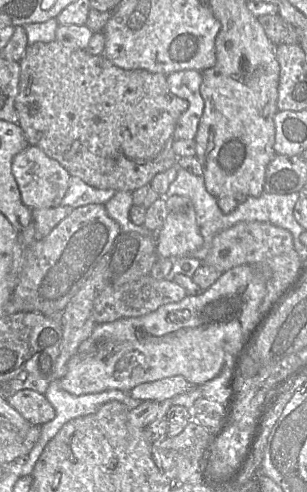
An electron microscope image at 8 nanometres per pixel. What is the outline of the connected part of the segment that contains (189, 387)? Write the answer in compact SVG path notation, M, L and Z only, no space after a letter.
M179 375L142 383L134 387L129 394L141 401L163 401L175 396L194 396L195 399L201 396L198 386Z

